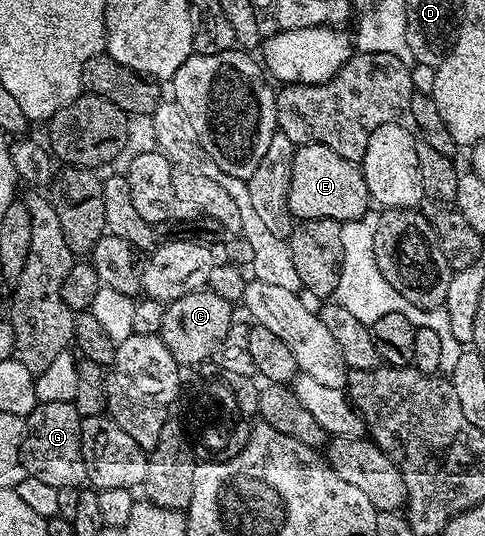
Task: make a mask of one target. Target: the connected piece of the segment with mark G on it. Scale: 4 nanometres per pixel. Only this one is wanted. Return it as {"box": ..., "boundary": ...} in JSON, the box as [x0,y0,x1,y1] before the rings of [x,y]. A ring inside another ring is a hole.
{"box":[22,402,87,489],"boundary":[[[73,402],[37,404],[24,418],[22,433],[22,469],[27,476],[40,478],[53,488],[81,489],[87,483],[86,463],[82,457],[82,422],[84,417]]]}

